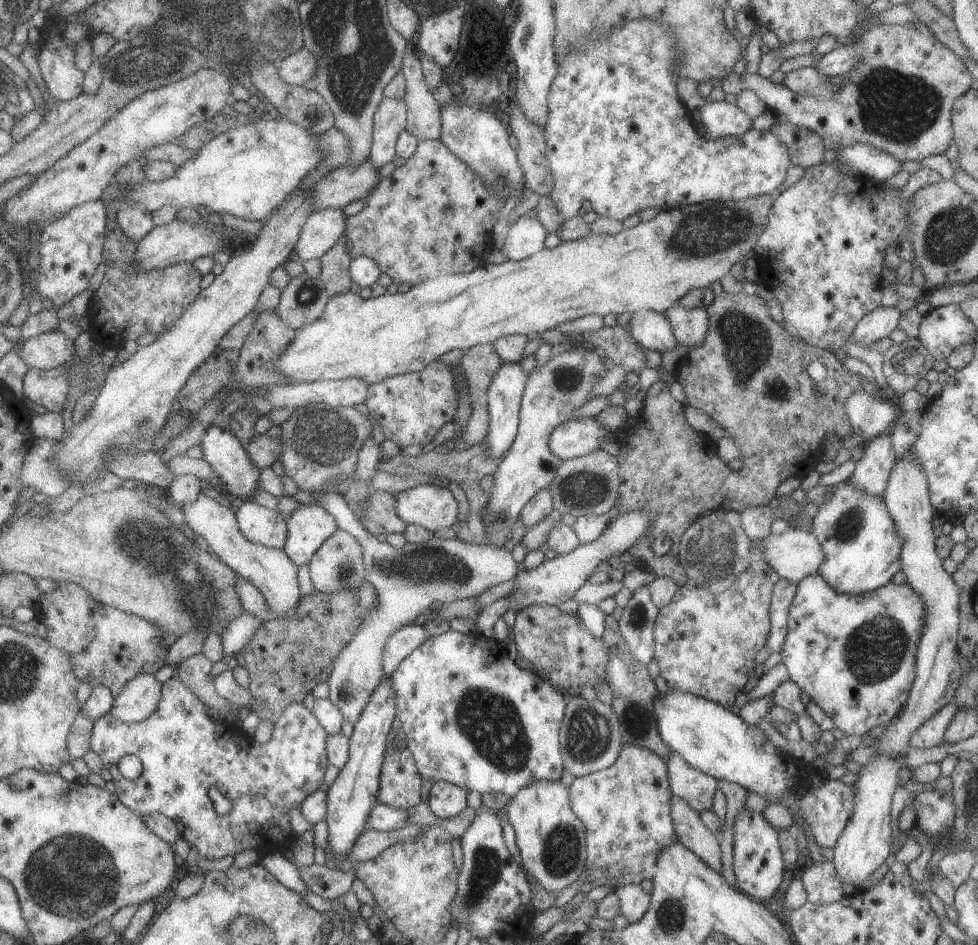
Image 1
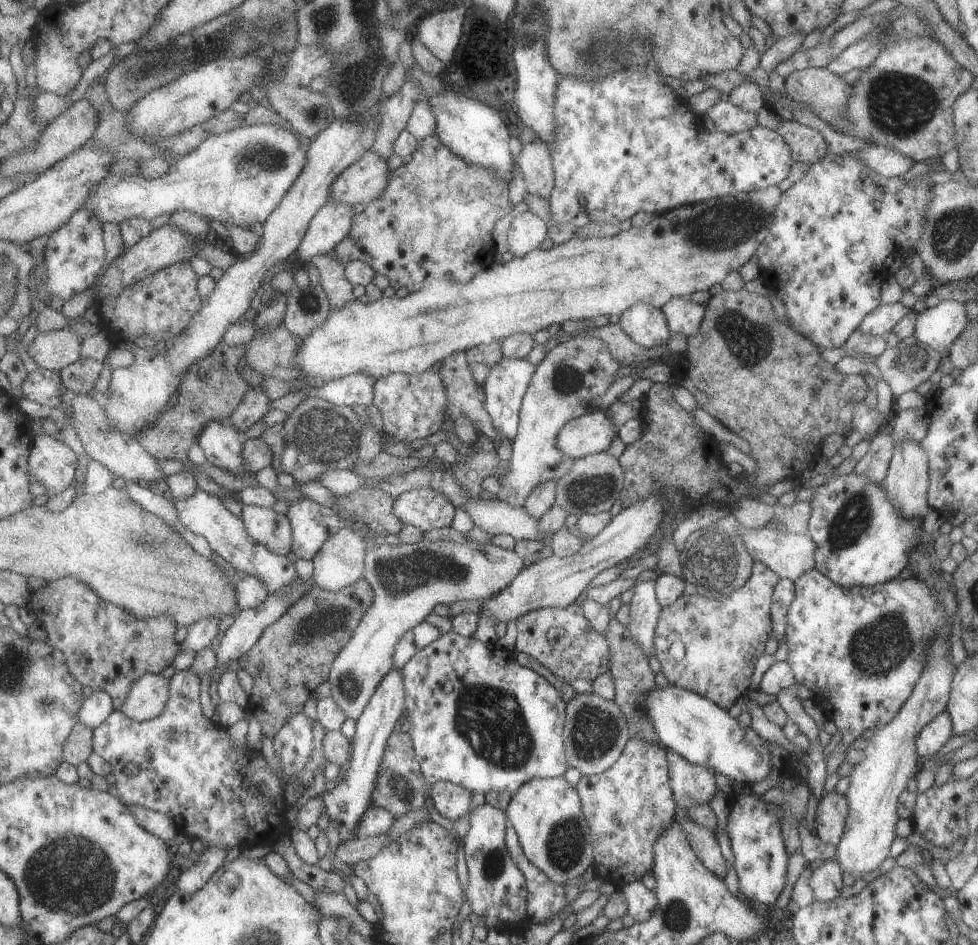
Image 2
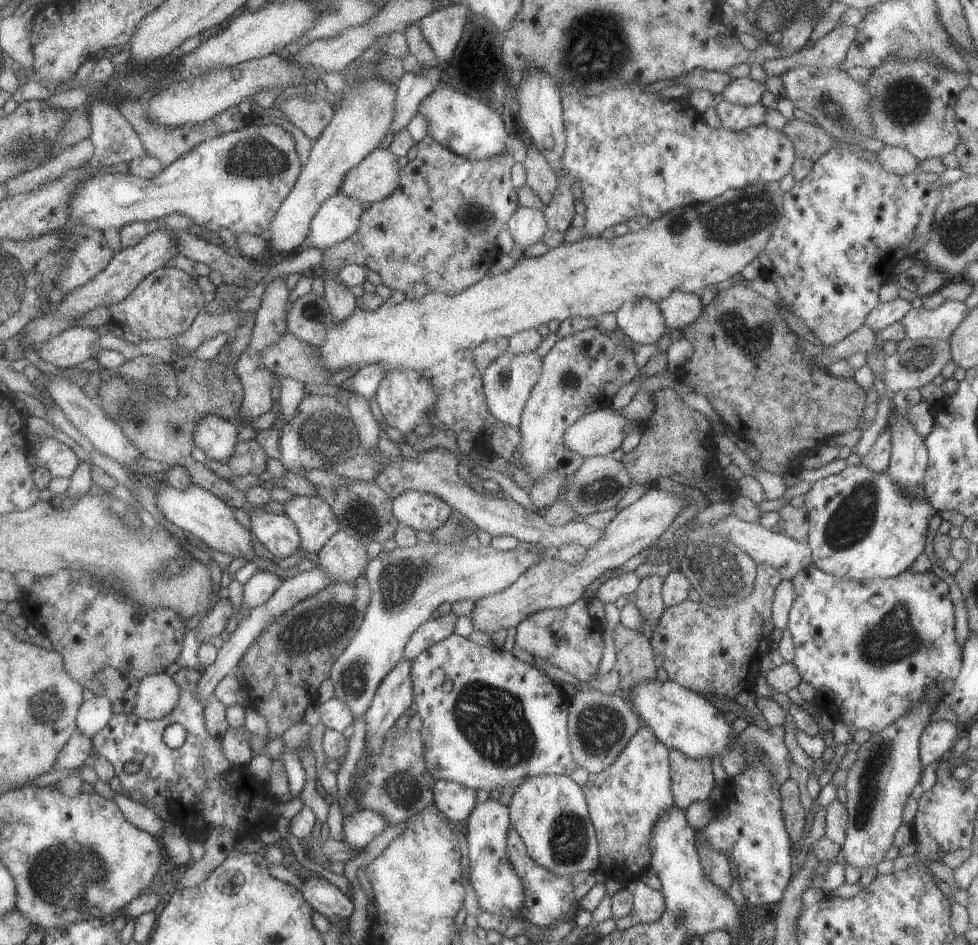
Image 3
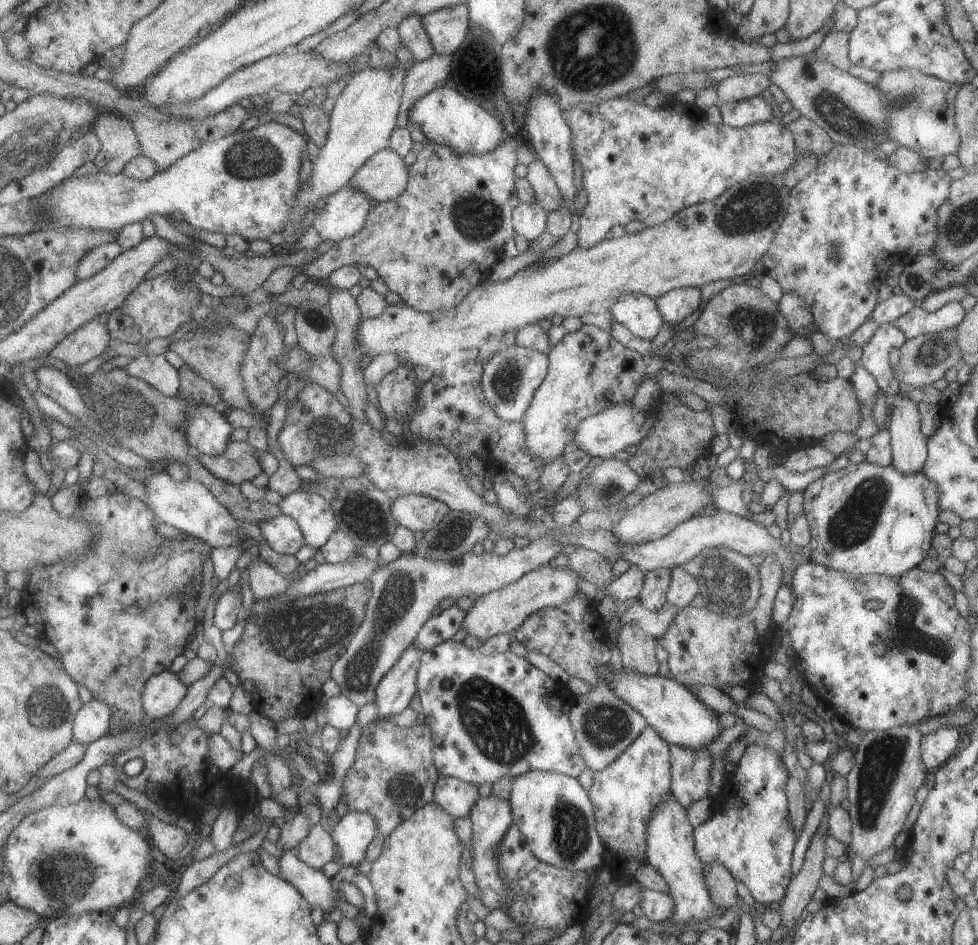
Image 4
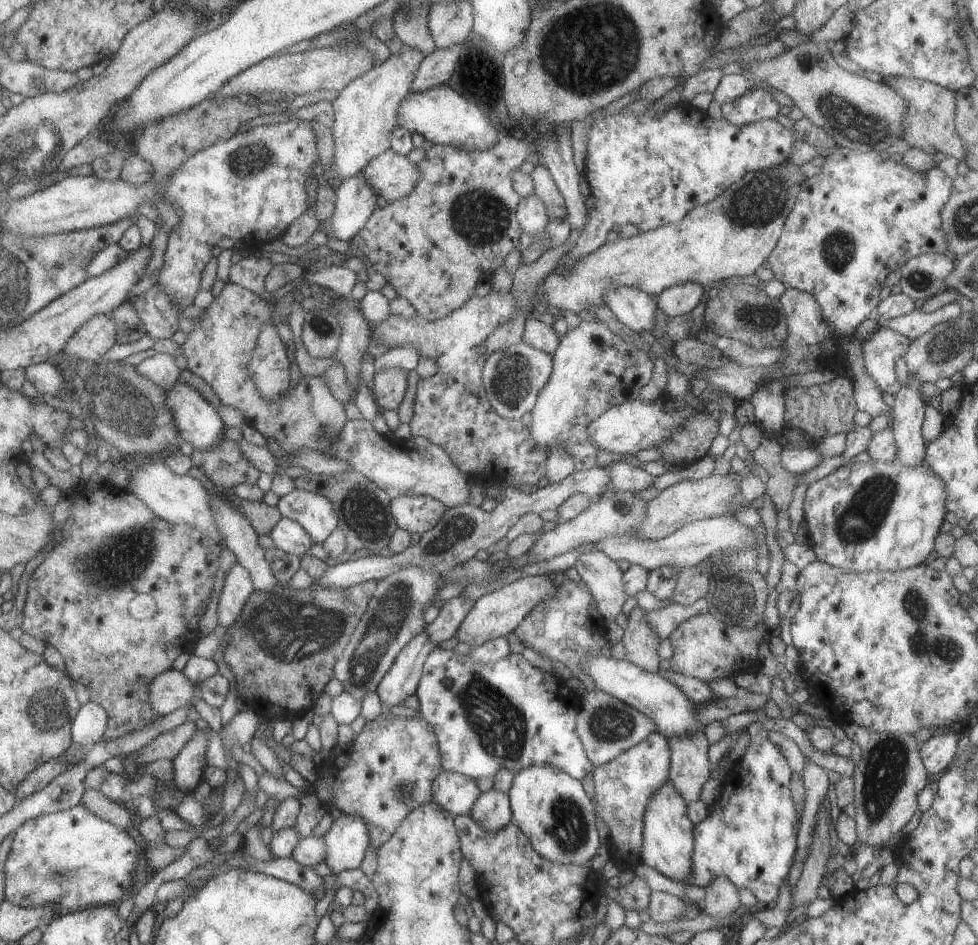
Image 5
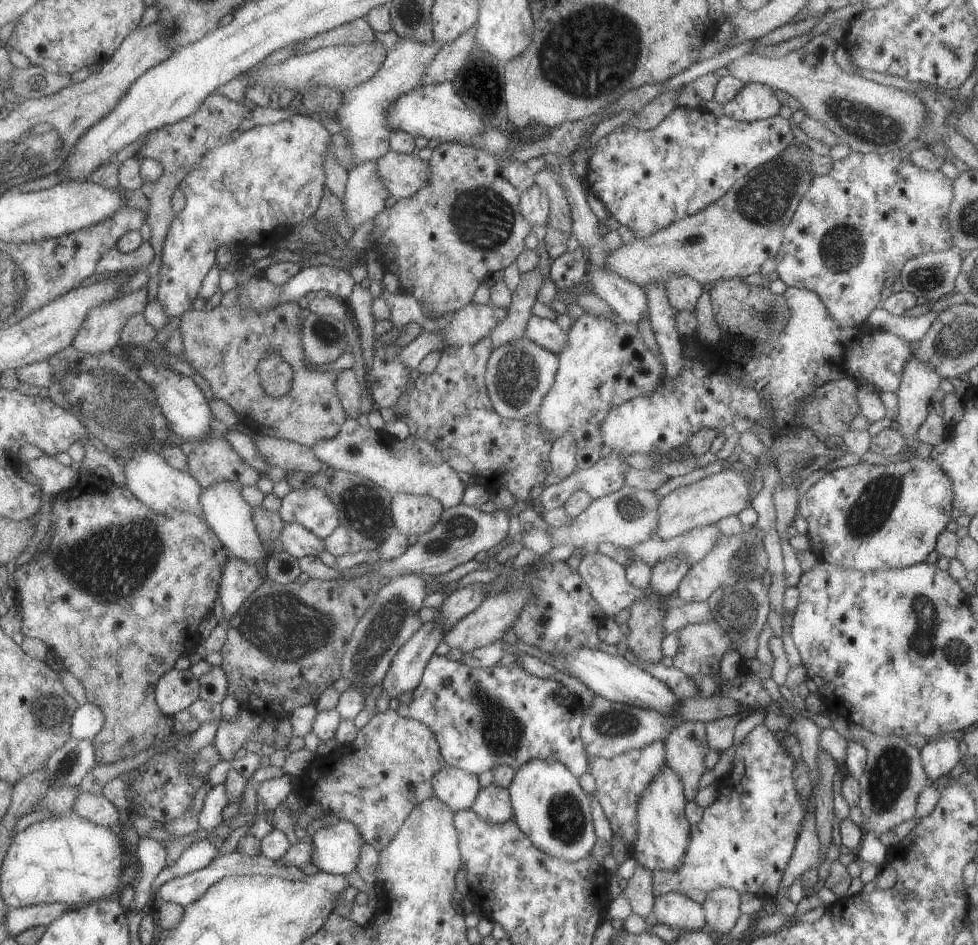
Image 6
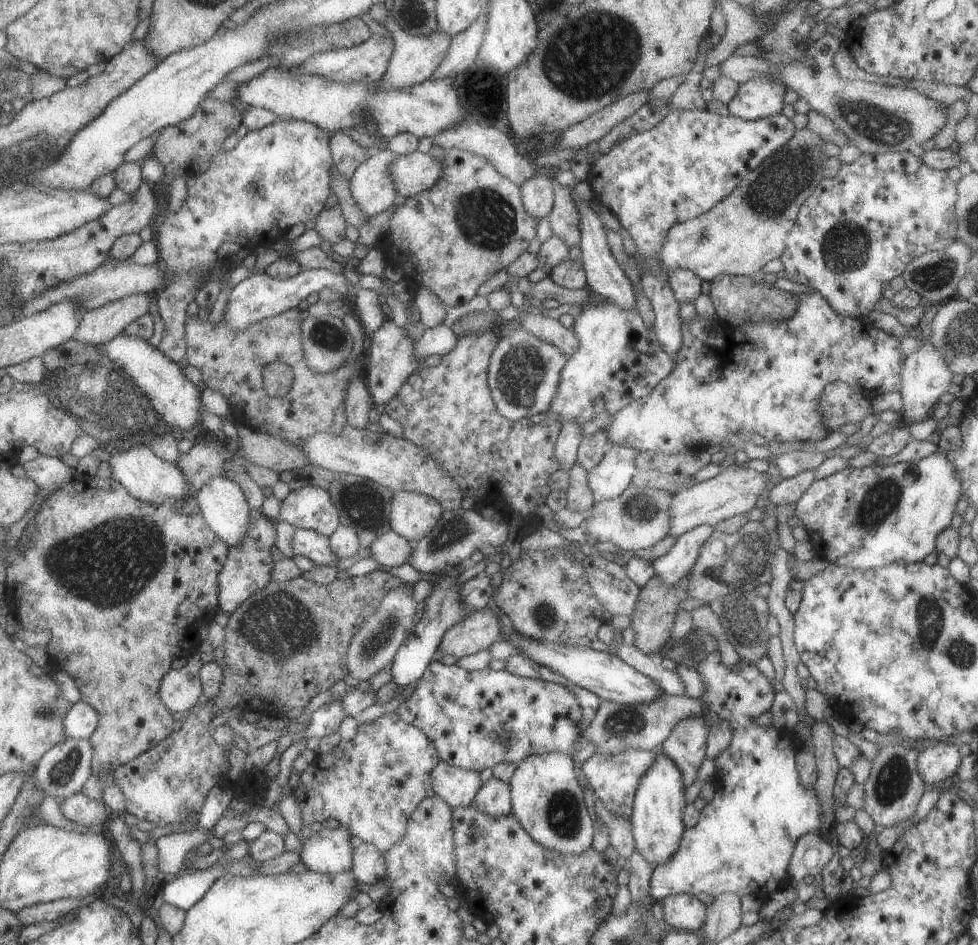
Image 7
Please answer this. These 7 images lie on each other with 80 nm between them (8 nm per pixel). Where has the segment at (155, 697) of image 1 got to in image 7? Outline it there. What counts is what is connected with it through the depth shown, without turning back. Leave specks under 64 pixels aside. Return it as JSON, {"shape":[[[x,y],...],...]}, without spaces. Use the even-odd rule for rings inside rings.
{"shape":[[[194,656],[187,658],[184,666],[169,669],[160,680],[158,695],[172,714],[188,711],[202,695],[198,675],[200,662]]]}

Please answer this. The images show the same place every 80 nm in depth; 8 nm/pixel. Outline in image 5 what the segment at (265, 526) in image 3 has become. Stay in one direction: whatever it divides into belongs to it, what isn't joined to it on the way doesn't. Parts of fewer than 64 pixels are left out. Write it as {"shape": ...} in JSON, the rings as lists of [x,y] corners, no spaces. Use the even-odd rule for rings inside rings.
{"shape":[[[283,516],[274,524],[267,535],[271,537],[275,548],[298,557],[305,555],[311,545],[315,544],[300,524]]]}

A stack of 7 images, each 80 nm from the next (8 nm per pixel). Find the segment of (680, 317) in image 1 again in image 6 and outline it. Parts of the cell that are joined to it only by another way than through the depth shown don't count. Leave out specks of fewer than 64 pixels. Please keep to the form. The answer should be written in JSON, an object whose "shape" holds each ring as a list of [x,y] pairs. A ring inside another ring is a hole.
{"shape":[[[673,275],[664,285],[669,304],[677,312],[680,310],[693,312],[697,299],[706,290],[698,280],[687,275]]]}

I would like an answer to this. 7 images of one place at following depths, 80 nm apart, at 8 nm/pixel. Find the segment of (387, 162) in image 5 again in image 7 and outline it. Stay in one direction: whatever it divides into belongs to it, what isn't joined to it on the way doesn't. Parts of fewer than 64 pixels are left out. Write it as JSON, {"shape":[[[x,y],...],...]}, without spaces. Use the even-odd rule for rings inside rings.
{"shape":[[[419,151],[408,155],[397,155],[388,166],[395,190],[410,197],[431,188],[442,175],[442,162],[428,153]]]}

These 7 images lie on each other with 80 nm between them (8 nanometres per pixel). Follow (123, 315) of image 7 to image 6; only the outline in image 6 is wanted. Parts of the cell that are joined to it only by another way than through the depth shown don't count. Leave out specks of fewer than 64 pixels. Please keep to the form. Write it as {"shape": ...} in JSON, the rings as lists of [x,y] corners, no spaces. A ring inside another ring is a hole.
{"shape":[[[145,287],[128,295],[91,307],[73,337],[71,346],[79,352],[107,352],[119,342],[122,326],[130,316],[145,310]]]}

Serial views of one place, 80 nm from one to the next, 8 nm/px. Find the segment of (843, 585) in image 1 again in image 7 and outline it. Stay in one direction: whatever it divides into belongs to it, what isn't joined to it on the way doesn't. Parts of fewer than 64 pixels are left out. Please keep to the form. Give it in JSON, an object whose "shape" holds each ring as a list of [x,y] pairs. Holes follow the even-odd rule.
{"shape":[[[937,451],[914,461],[869,465],[814,479],[795,503],[794,515],[805,526],[814,552],[829,563],[862,571],[889,563],[914,563],[936,550],[936,536],[950,525],[960,499],[960,480],[954,466]]]}

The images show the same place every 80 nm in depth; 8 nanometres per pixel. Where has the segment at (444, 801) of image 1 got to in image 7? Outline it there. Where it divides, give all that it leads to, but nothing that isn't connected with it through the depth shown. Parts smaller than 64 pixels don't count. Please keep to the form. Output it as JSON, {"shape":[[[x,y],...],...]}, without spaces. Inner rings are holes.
{"shape":[[[444,760],[432,768],[430,777],[434,794],[452,809],[471,805],[483,783],[478,772],[449,766]]]}

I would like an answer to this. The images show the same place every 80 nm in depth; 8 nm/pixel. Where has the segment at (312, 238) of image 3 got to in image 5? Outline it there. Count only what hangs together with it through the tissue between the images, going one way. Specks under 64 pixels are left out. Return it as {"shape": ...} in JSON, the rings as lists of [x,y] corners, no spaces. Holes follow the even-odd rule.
{"shape":[[[359,171],[343,179],[334,194],[334,211],[328,218],[331,231],[333,237],[349,242],[363,228],[369,215],[378,208],[378,192],[366,183],[366,178]]]}

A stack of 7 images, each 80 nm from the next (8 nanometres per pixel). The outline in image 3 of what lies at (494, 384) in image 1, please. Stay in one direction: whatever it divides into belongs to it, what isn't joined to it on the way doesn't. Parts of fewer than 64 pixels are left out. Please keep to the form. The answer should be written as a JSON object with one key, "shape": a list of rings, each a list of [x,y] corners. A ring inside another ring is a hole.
{"shape":[[[506,351],[487,366],[481,375],[481,382],[487,408],[497,422],[518,428],[525,400],[529,397],[529,390],[533,388],[533,384],[541,374],[541,360],[542,358],[539,358],[535,351],[527,354],[509,354]]]}

